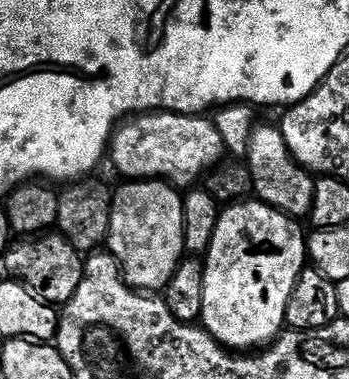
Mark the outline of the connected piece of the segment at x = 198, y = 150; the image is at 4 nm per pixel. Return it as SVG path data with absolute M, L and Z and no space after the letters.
M152 112L132 117L116 129L109 147L109 162L127 180L158 180L176 188L191 188L224 161L221 132L207 116Z

